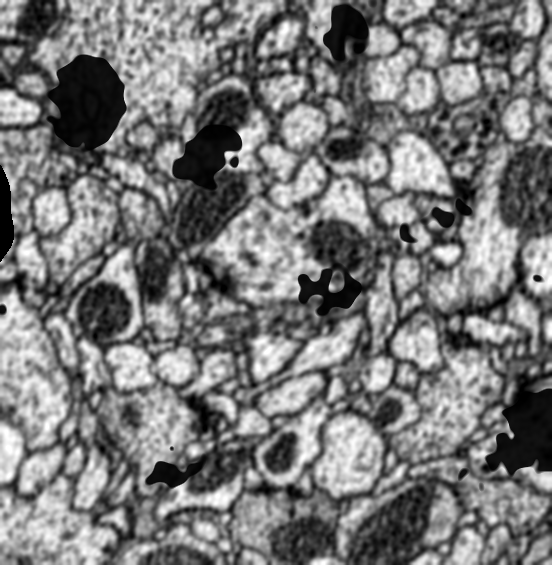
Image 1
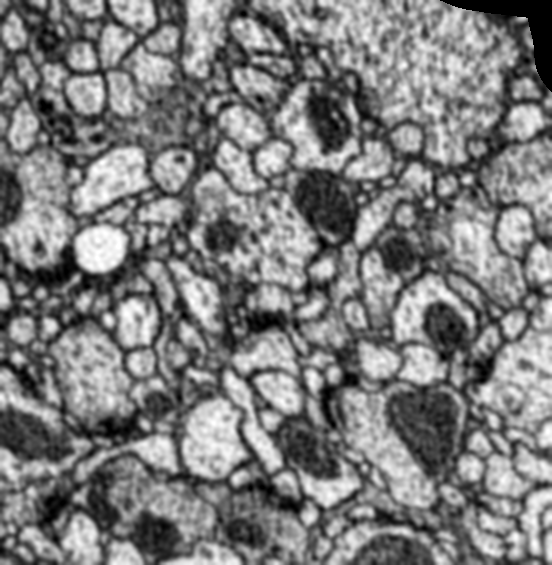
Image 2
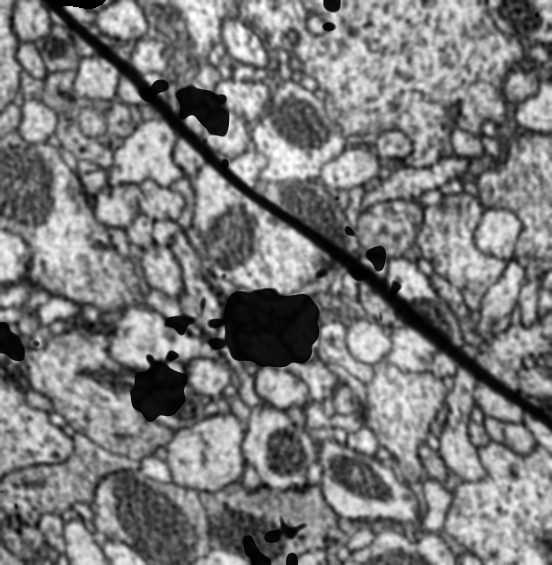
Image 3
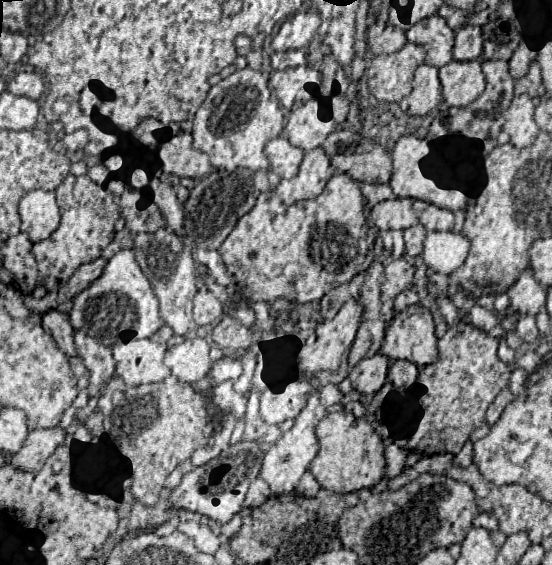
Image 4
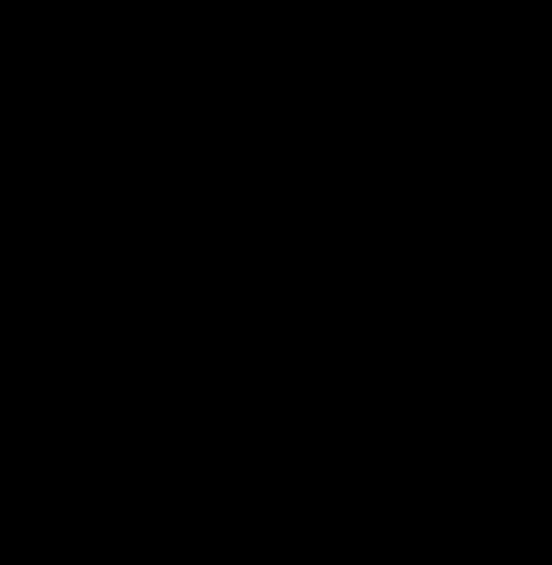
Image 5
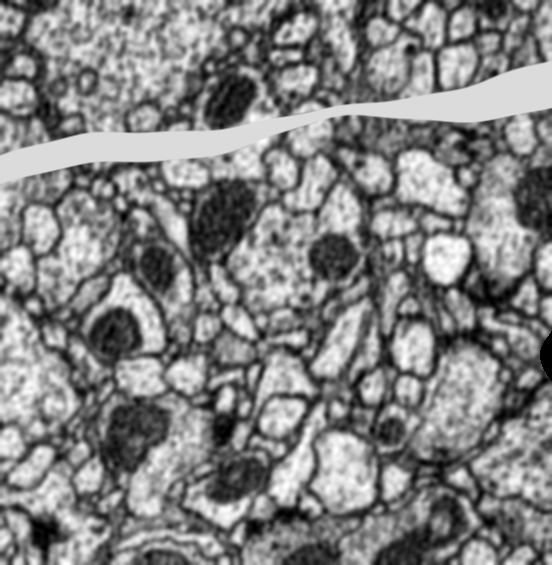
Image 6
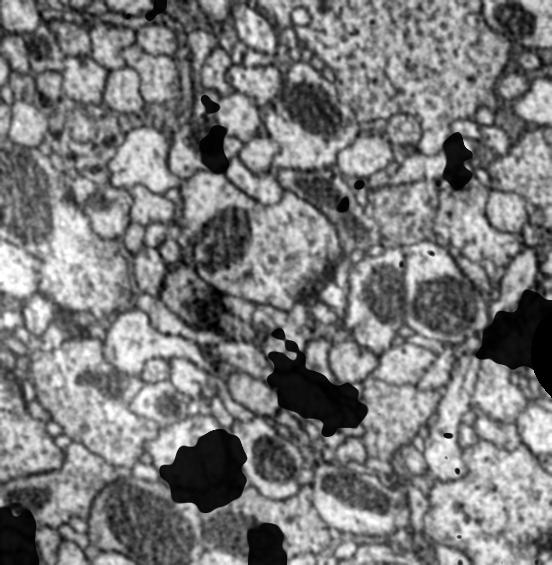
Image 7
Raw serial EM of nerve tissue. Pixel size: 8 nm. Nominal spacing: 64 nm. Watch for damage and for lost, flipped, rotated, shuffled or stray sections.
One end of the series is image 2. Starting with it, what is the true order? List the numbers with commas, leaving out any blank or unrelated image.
2, 6, 4, 1, 3, 7

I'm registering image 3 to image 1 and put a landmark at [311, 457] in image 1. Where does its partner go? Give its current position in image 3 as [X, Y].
[251, 454]

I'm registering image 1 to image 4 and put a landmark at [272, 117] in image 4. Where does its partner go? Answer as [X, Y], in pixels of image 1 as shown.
[260, 123]

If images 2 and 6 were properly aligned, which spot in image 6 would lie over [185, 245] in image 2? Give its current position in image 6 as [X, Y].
[368, 266]

